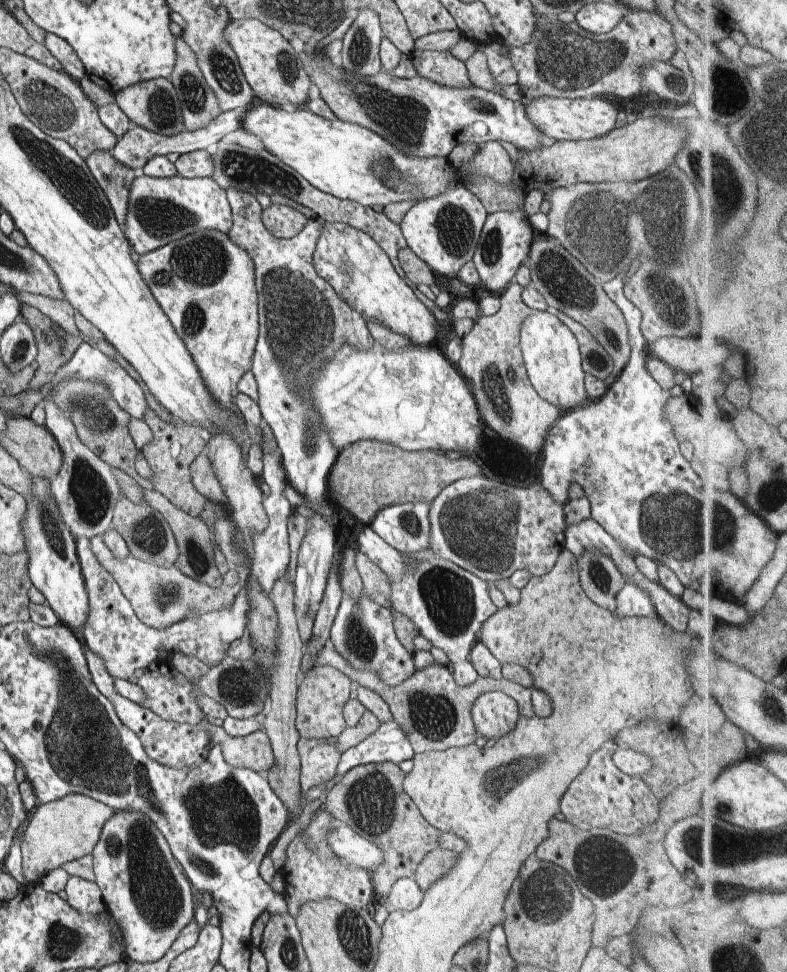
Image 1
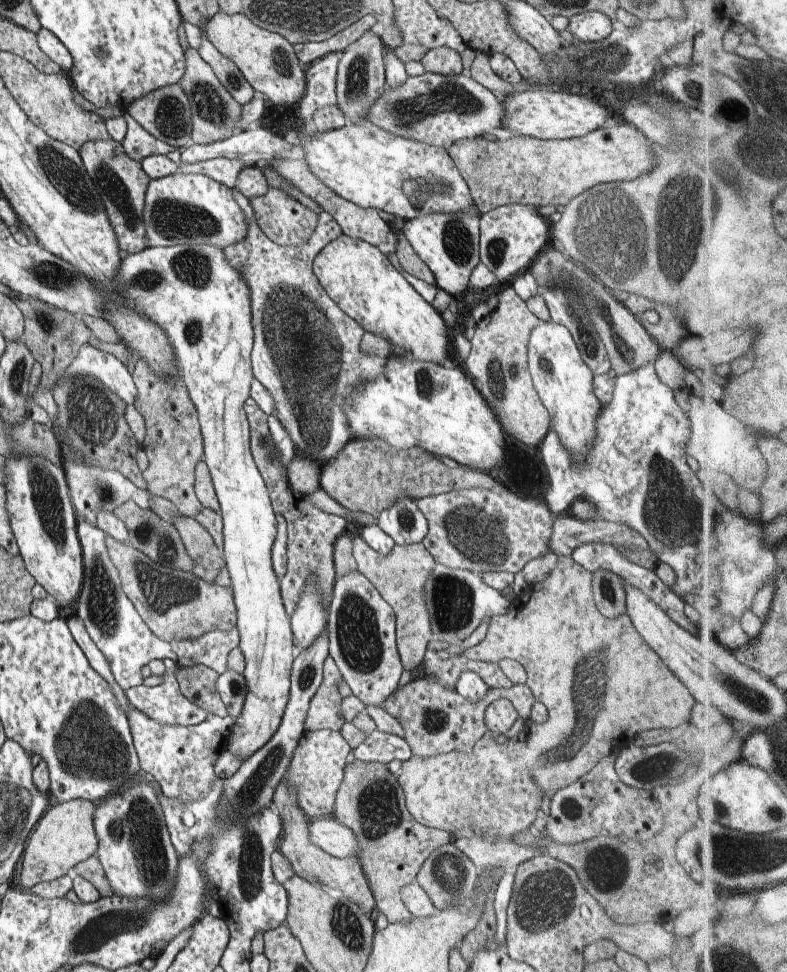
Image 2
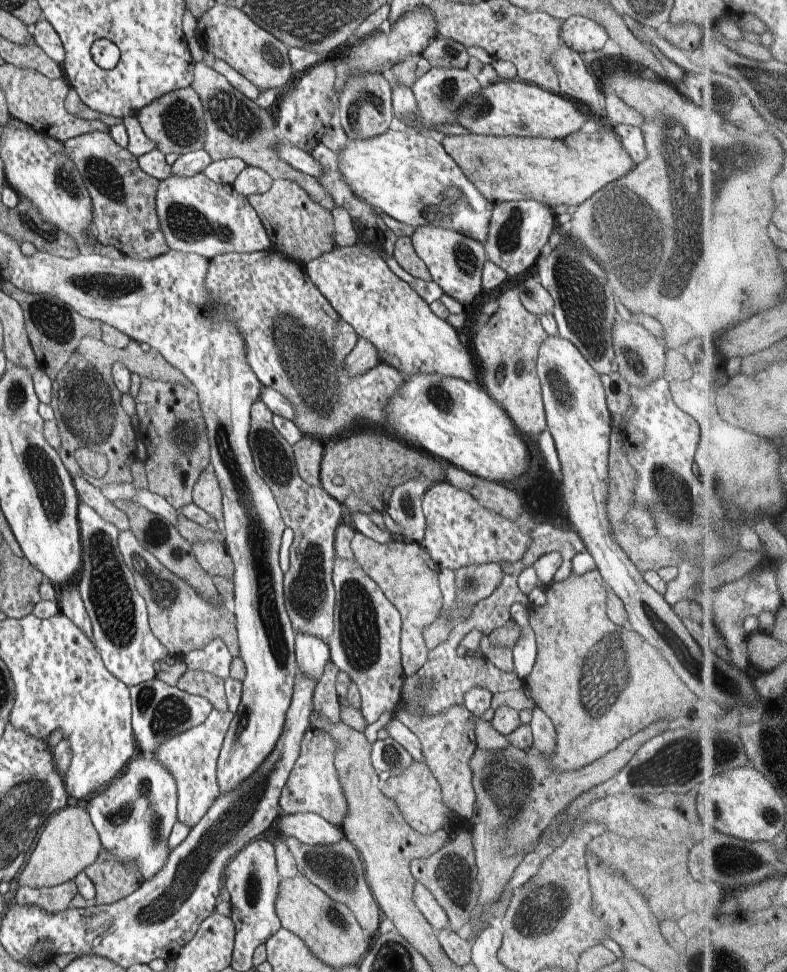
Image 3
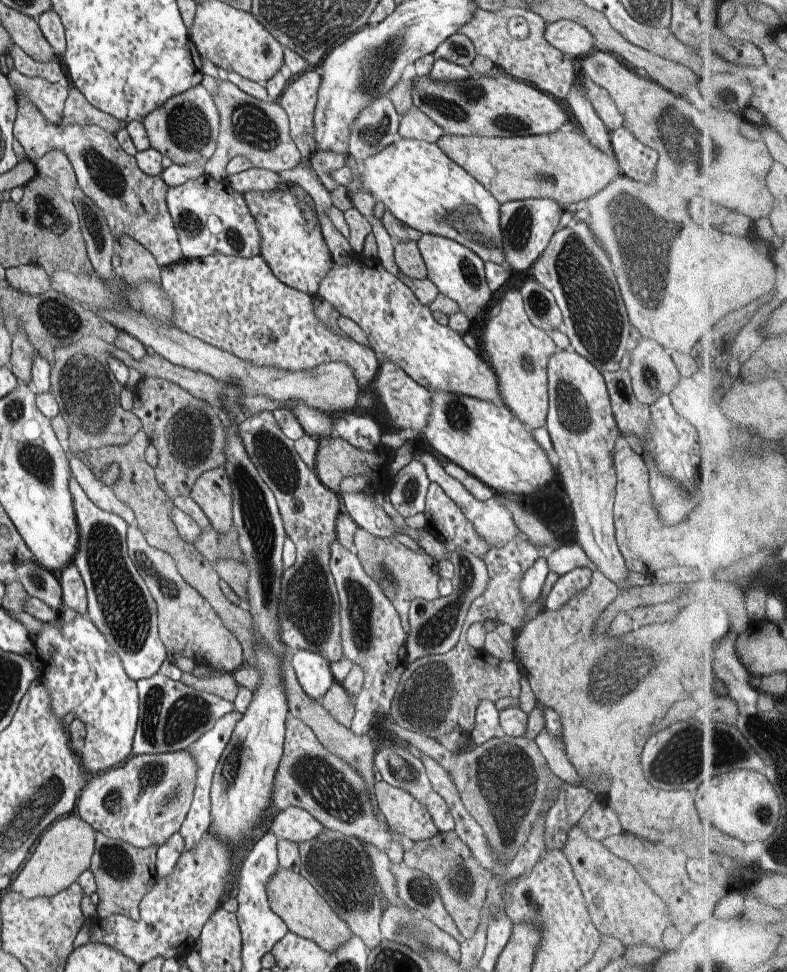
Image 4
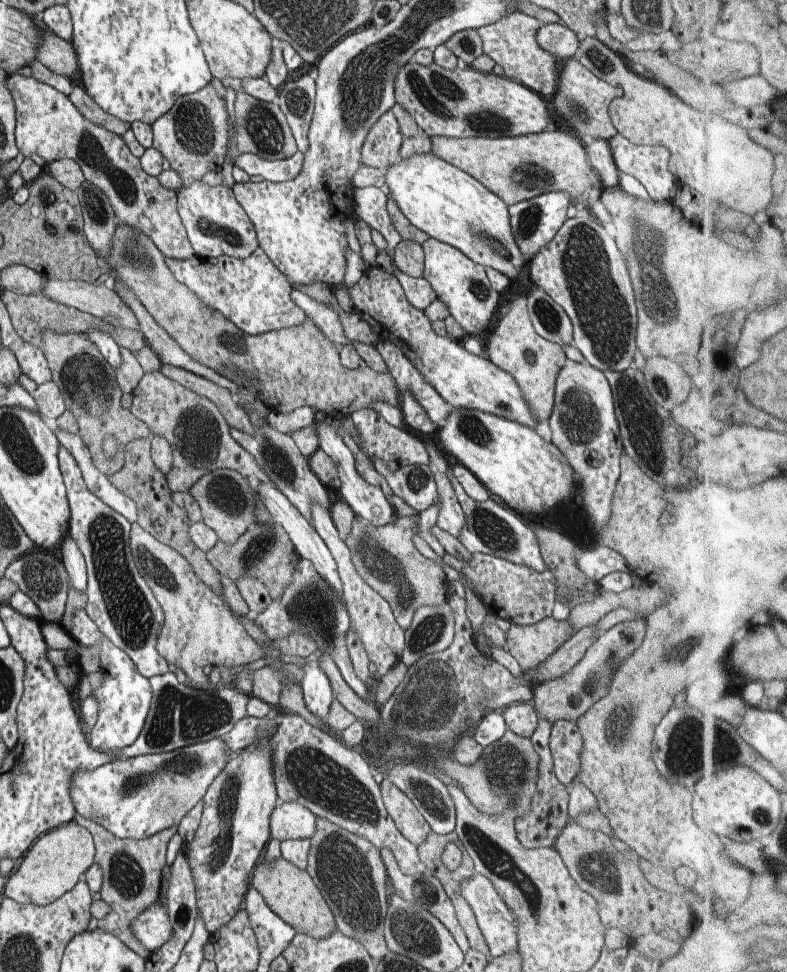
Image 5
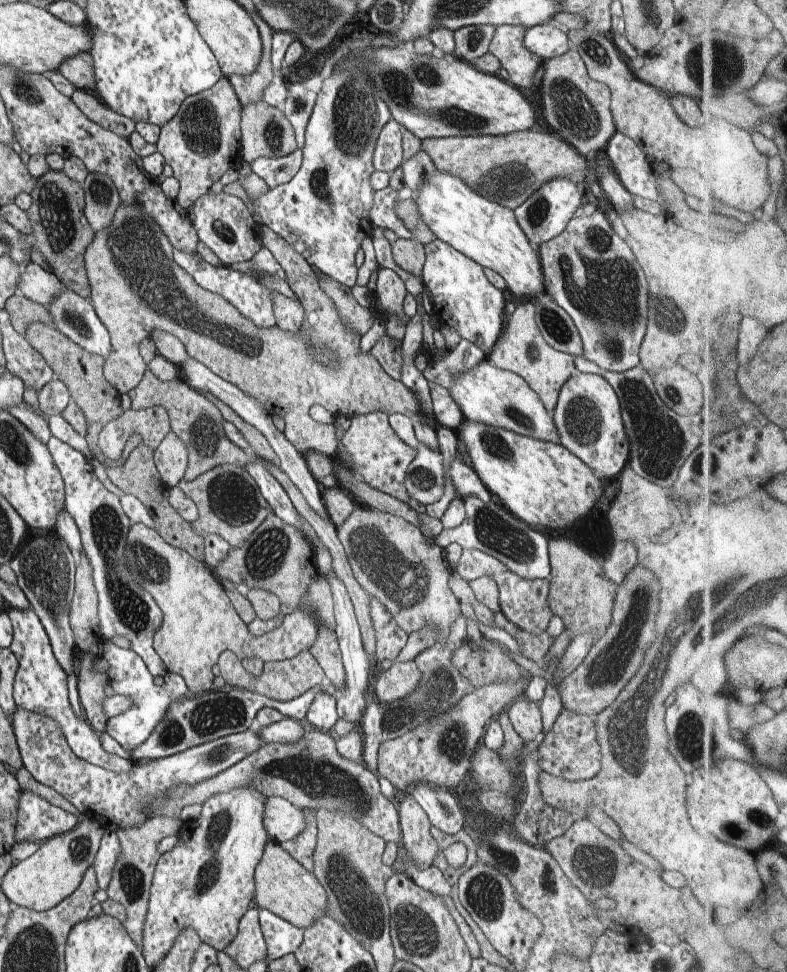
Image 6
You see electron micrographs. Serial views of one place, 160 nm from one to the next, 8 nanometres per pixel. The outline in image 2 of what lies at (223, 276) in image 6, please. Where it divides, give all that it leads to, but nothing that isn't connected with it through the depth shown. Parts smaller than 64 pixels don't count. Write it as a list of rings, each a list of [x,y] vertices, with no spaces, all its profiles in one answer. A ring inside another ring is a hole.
[[[235,188],[233,195],[247,220],[247,235],[239,243],[226,247],[225,259],[236,269],[248,285],[251,294],[251,323],[253,326],[253,349],[251,365],[253,376],[267,388],[276,403],[275,414],[284,428],[291,434],[297,452],[321,463],[333,459],[337,452],[352,439],[347,414],[343,409],[345,400],[356,387],[364,382],[375,381],[384,372],[387,361],[382,358],[364,356],[360,343],[365,330],[333,301],[321,287],[313,273],[315,256],[334,239],[343,234],[336,219],[326,211],[319,219],[310,240],[302,246],[283,247],[272,242],[260,230],[250,199]]]

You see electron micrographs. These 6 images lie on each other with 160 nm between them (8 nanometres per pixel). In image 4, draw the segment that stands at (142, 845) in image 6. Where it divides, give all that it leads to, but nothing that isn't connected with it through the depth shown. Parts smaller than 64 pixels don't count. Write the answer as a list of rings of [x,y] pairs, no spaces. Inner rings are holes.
[[[95,831],[95,851],[89,869],[94,873],[97,882],[95,900],[98,918],[108,919],[112,915],[136,918],[141,898],[152,890],[159,877],[155,865],[158,849],[158,845],[138,848]]]

